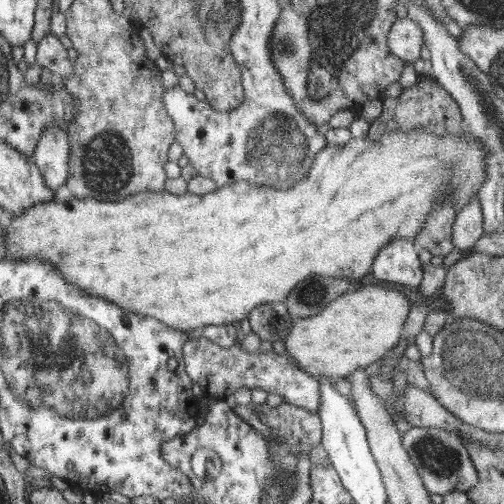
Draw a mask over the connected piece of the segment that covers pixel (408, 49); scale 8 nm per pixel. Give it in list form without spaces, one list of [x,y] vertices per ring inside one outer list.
[[[408,17],[396,19],[387,42],[394,56],[413,62],[420,58],[422,44],[425,44],[421,28]]]

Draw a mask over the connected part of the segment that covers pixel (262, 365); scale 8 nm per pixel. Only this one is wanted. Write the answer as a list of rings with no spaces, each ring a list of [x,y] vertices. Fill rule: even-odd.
[[[239,333],[236,344],[230,349],[222,348],[219,344],[202,336],[190,338],[185,342],[183,357],[186,373],[204,390],[205,397],[224,399],[242,387],[262,388],[267,393],[279,394],[286,402],[294,403],[310,412],[319,413],[320,384],[316,379],[302,372],[298,368],[298,363],[293,361],[286,351],[281,354],[276,354],[273,350],[249,353],[242,348],[241,339],[242,334]]]

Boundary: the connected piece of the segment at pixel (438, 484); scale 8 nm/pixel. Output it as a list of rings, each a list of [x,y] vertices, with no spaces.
[[[408,427],[402,430],[401,443],[421,476],[423,485],[431,493],[440,492],[442,496],[454,491],[467,493],[478,484],[476,467],[467,448],[454,431],[434,427]]]

